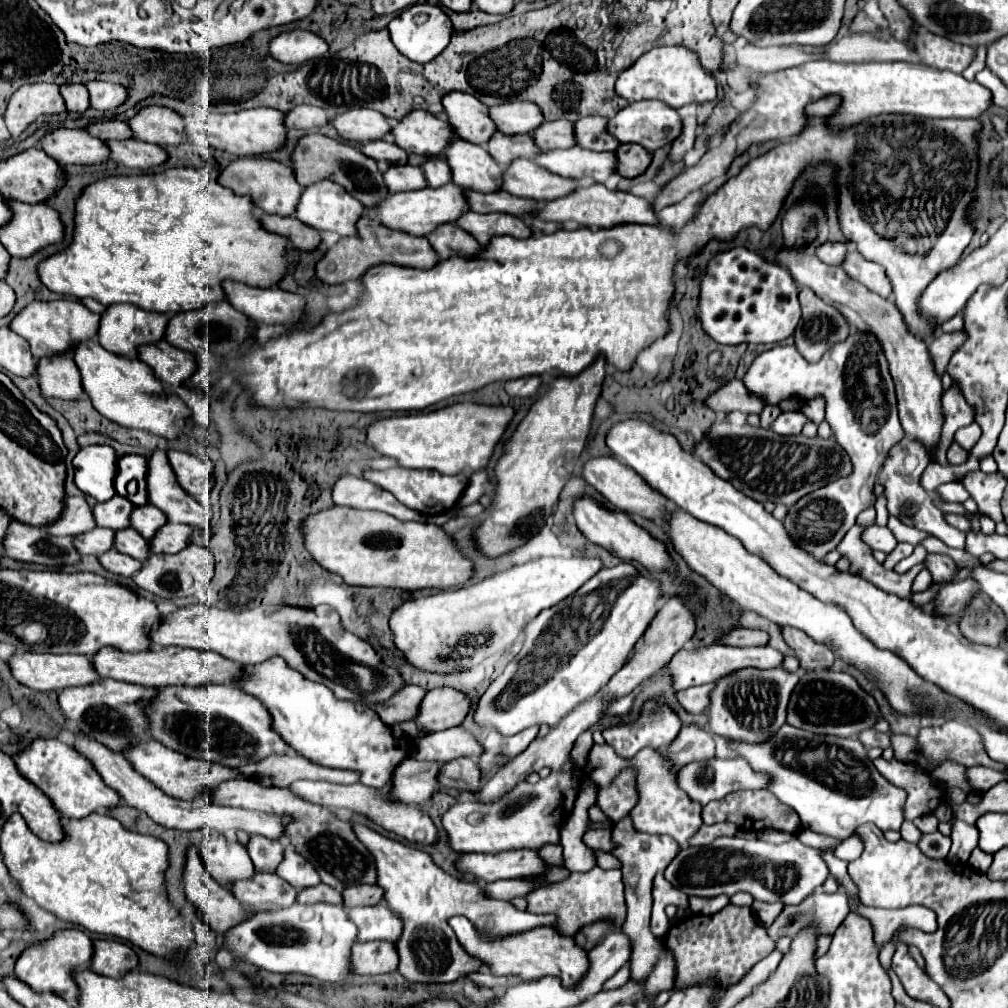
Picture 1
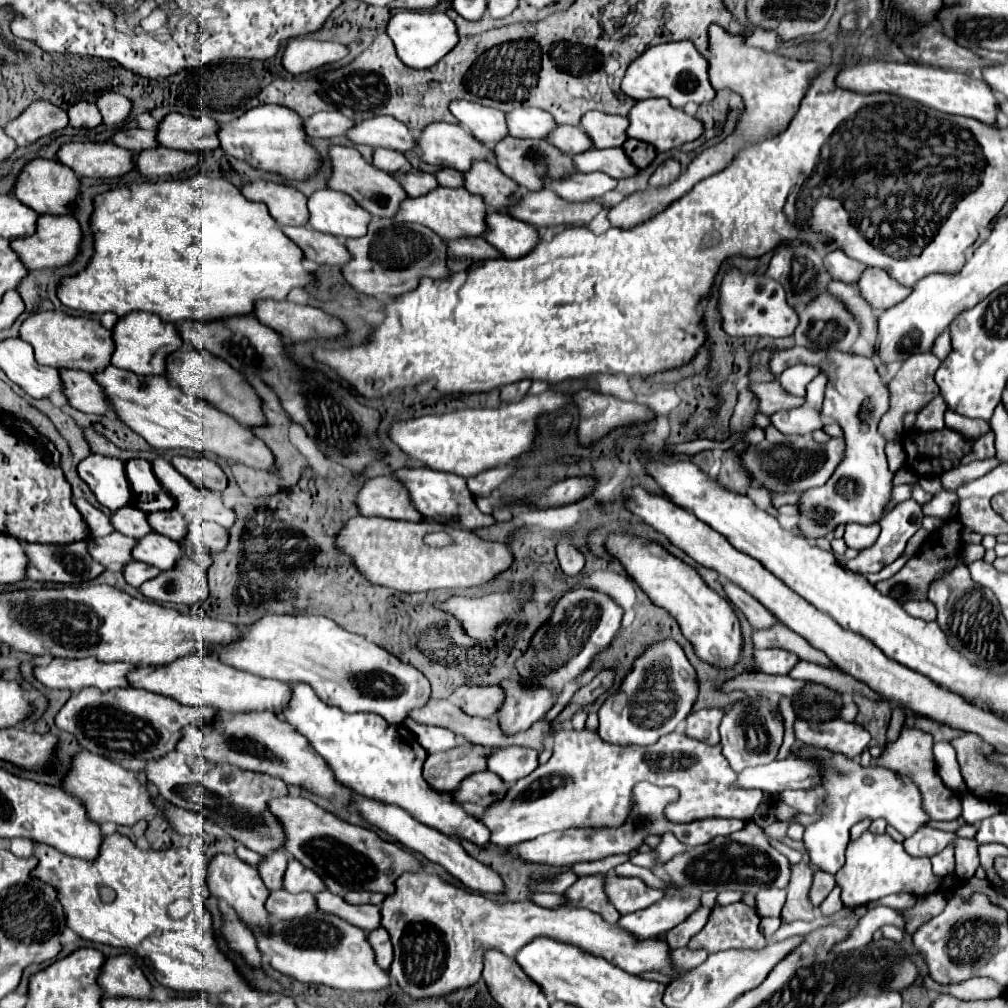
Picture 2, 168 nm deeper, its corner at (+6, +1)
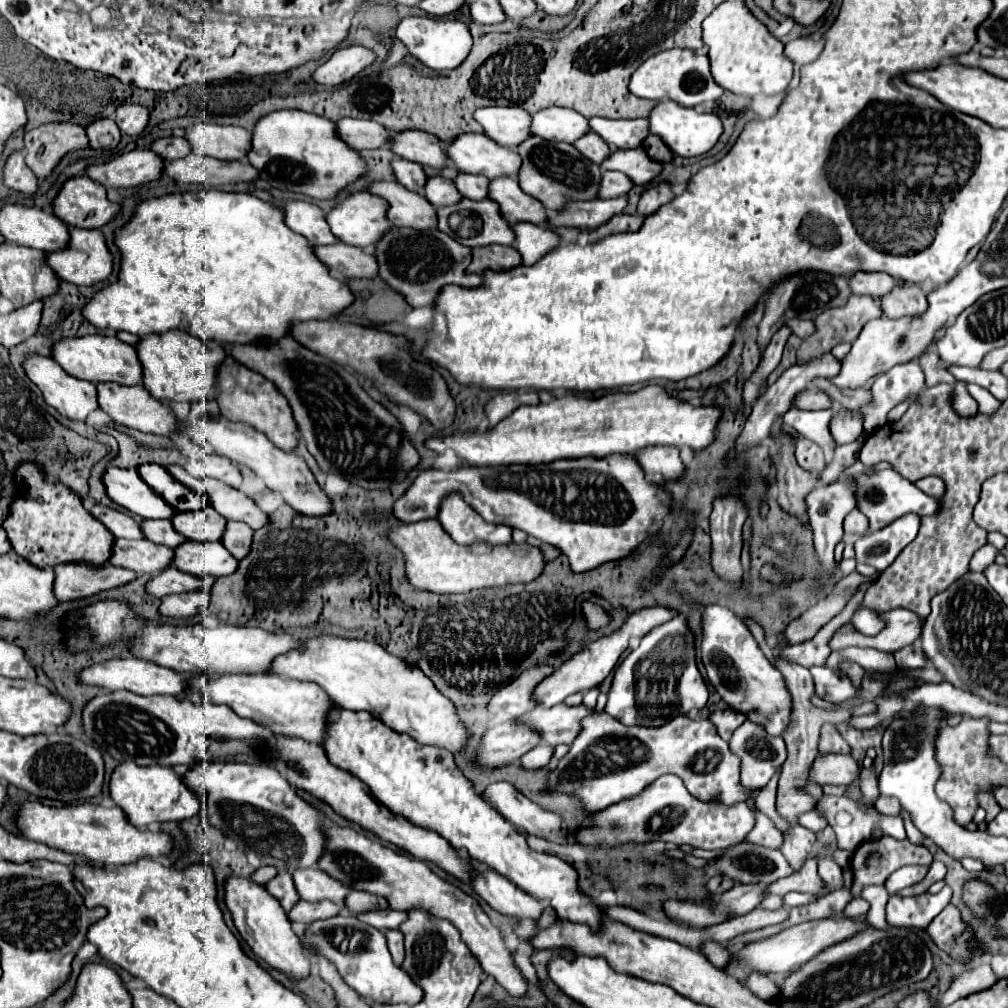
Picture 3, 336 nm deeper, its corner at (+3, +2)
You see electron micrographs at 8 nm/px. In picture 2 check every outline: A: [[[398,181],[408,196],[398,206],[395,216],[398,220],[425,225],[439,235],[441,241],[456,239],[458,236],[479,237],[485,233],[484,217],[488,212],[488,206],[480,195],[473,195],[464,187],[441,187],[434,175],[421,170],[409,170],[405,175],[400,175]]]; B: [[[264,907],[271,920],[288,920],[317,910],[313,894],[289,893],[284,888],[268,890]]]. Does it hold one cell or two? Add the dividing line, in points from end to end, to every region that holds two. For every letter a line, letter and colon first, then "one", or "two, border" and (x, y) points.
A: two, border (438, 186), (433, 187), (424, 194), (408, 197)
B: one

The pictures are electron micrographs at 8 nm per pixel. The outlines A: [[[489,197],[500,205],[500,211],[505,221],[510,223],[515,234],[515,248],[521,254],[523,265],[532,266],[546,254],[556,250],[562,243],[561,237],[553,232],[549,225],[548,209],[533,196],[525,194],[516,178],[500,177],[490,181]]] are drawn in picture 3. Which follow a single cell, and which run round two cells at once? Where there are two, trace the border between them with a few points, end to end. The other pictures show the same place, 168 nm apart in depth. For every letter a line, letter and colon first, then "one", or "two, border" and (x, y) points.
A: two, border (511, 225), (520, 221), (529, 221), (537, 225), (548, 225)

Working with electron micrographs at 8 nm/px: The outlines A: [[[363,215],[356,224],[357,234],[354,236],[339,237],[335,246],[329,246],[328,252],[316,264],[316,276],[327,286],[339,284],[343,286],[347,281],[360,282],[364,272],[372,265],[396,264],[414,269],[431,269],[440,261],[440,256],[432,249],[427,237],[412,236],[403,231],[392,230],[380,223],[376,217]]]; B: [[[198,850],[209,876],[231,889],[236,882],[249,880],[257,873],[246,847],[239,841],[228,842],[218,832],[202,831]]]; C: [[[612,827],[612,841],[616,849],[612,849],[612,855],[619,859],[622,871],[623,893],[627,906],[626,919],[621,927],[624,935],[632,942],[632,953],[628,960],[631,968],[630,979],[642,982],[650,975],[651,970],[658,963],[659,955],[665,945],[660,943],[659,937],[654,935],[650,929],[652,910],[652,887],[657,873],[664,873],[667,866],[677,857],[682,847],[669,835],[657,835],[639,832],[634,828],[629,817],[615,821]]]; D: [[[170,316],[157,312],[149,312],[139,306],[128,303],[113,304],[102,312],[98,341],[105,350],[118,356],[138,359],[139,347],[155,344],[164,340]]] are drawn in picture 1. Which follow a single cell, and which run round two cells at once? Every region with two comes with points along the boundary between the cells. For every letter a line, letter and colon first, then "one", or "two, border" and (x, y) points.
A: one
B: one
C: one
D: one

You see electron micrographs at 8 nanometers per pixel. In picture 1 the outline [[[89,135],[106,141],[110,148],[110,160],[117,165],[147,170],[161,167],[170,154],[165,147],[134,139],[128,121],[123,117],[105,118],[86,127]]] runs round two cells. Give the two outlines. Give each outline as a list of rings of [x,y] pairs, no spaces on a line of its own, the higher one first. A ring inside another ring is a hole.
[[[119,116],[114,119],[105,118],[104,120],[96,121],[91,123],[86,129],[89,135],[104,141],[134,139],[134,134],[128,121]]]
[[[107,140],[106,144],[110,148],[110,160],[131,169],[139,168],[144,171],[148,168],[154,169],[161,167],[170,158],[165,147],[142,140]]]

